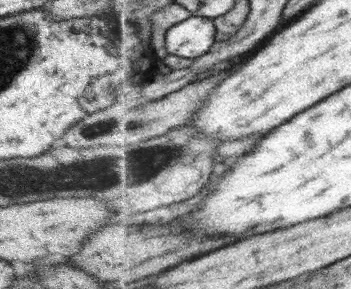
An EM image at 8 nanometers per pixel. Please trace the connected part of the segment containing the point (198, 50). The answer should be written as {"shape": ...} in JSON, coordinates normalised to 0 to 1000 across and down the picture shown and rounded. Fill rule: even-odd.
{"shape":[[[550,55],[467,118],[476,128],[473,187],[538,204],[593,187],[624,142],[613,66],[587,55]]]}

